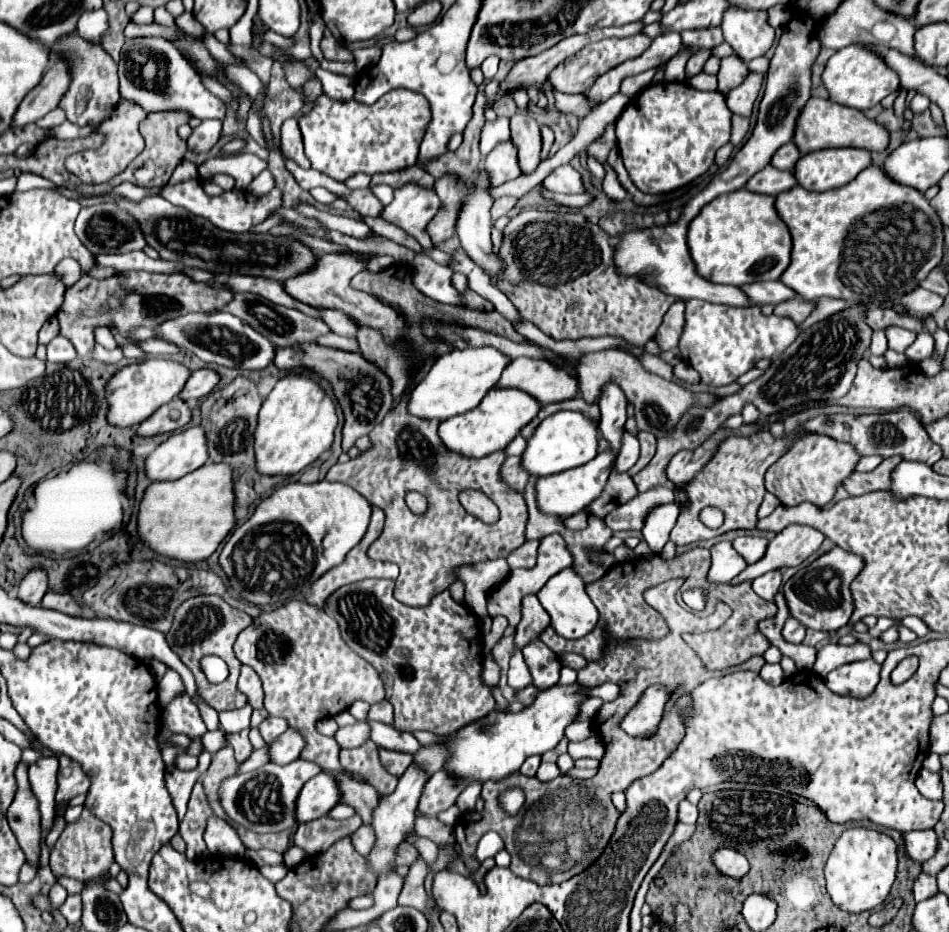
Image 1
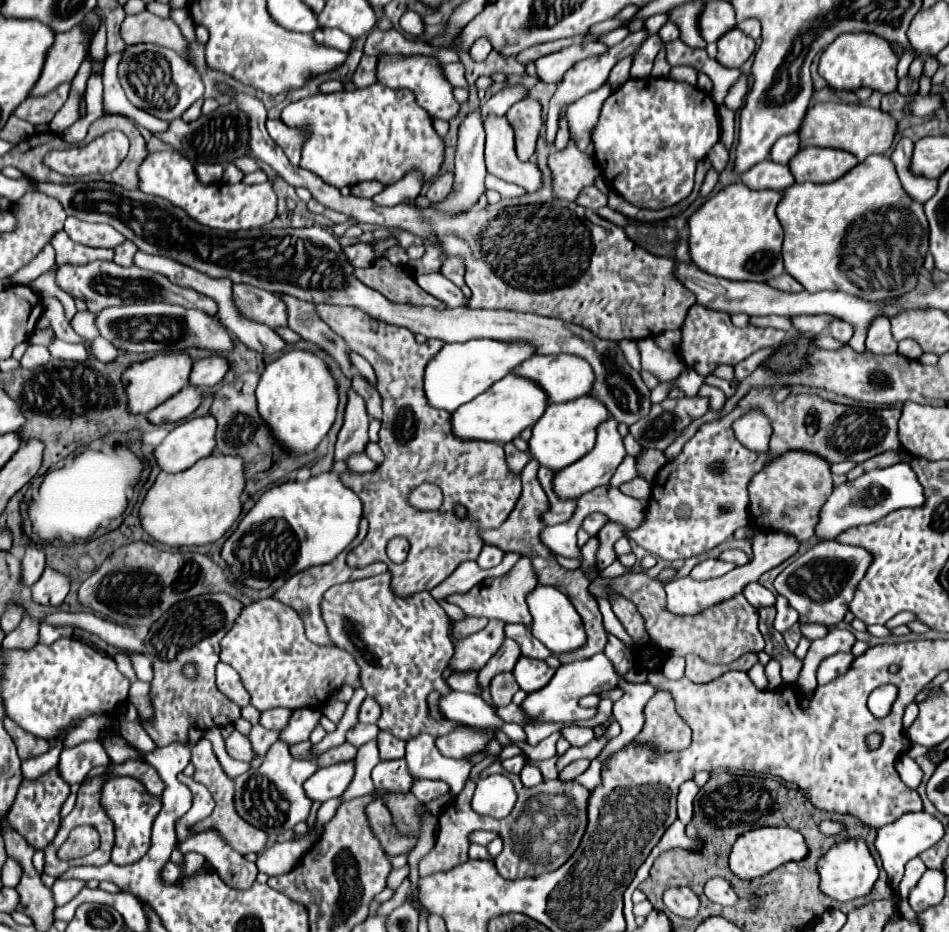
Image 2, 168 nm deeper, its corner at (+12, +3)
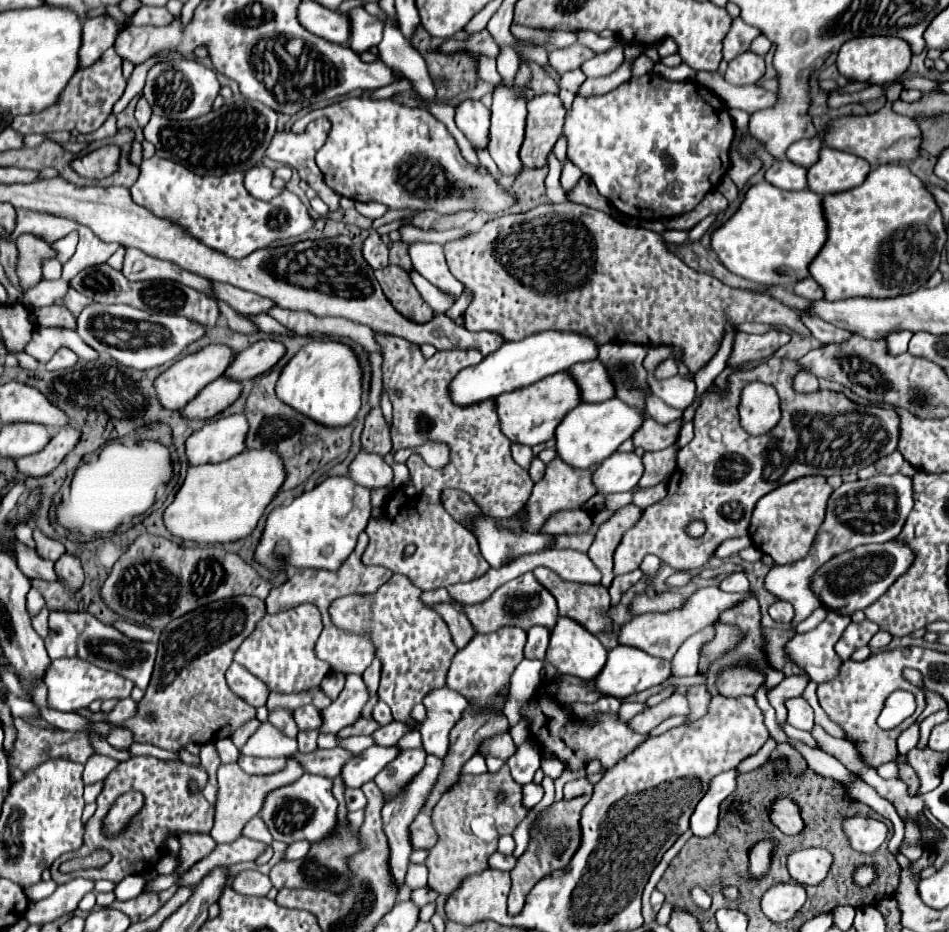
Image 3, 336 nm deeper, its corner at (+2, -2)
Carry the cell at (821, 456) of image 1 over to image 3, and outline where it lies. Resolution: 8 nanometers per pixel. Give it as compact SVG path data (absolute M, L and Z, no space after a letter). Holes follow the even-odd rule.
M811 476L789 482L787 486L779 486L779 490L773 490L771 494L763 496L753 510L749 524L749 536L753 544L763 554L771 556L775 564L791 564L795 560L805 558L825 518L827 498L831 496L831 492L833 488L823 476Z

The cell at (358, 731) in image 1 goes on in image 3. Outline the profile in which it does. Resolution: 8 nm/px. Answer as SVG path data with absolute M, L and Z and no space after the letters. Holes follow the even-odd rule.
M391 722L391 724L387 724L387 726L381 726L375 734L373 734L373 738L375 738L375 742L379 744L379 746L395 746L405 734L409 734L413 728L411 726L407 726L405 722Z

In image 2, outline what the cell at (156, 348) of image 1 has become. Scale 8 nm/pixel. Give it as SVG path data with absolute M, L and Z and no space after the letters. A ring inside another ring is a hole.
M97 337L97 339L93 341L93 351L95 351L95 357L101 359L101 361L113 361L117 355L125 353L125 351L121 351L121 349L115 349L115 347L113 347L109 341L105 341L103 337Z

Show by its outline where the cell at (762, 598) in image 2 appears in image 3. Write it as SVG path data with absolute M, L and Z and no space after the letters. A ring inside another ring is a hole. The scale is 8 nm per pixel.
M775 602L771 608L769 608L769 614L771 618L777 622L777 624L791 624L793 622L793 616L795 616L795 610L791 604L787 602Z

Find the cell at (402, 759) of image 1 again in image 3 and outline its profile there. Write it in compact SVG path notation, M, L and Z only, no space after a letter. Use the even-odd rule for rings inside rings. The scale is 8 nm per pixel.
M427 754L427 764L425 768L419 772L419 776L415 776L415 782L411 782L411 786L405 788L405 792L389 802L385 802L383 806L383 812L381 812L381 818L383 818L383 830L385 830L385 836L389 840L389 874L395 882L395 886L403 886L405 884L405 874L407 874L407 866L409 866L409 856L413 852L413 846L411 846L411 832L409 832L409 826L411 822L415 820L415 816L419 814L421 806L423 806L423 800L427 798L427 794L431 792L431 786L435 784L435 778L439 776L439 766L441 766L441 760L433 754Z

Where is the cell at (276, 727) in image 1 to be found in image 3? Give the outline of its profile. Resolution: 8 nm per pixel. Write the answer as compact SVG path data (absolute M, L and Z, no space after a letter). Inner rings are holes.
M313 704L301 706L295 710L295 722L299 726L299 730L311 730L311 728L321 728L323 724L323 716L321 710Z

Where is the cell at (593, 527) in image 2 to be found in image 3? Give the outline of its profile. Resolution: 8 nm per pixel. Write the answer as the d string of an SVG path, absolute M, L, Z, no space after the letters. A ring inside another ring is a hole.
M559 510L547 518L539 534L579 534L581 530L589 530L589 526L591 516L585 510Z

